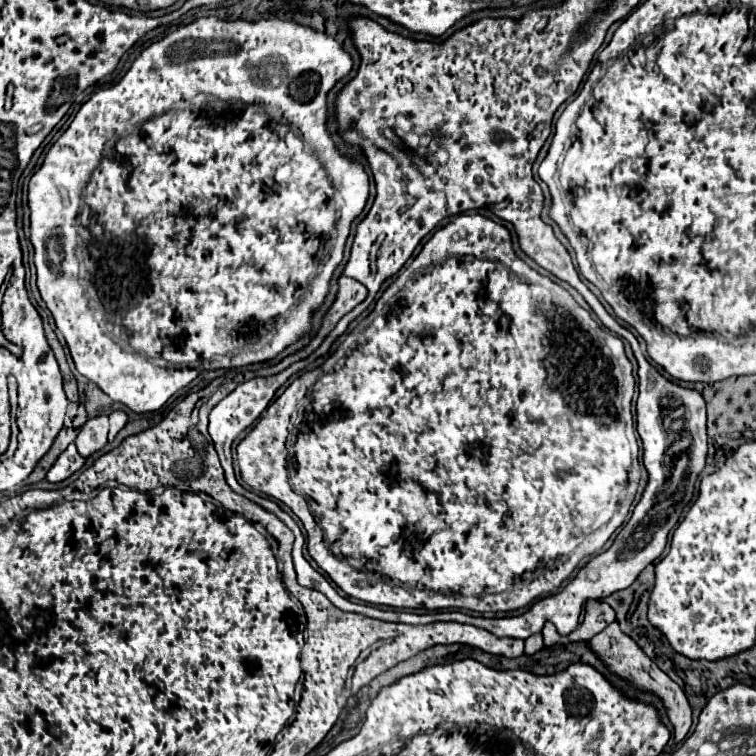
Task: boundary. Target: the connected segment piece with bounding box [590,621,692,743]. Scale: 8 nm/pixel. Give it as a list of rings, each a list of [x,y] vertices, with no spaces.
[[[618,621],[610,623],[602,633],[598,633],[596,637],[592,637],[592,639],[590,639],[590,645],[592,645],[592,649],[596,651],[596,655],[608,663],[608,667],[610,667],[612,673],[616,673],[616,675],[628,679],[630,683],[634,683],[636,687],[640,687],[640,689],[644,689],[644,691],[654,691],[656,695],[660,695],[660,697],[664,699],[664,705],[666,705],[666,709],[668,709],[668,717],[670,717],[670,721],[672,721],[672,725],[674,725],[676,743],[682,741],[682,739],[686,737],[690,725],[692,725],[692,711],[690,711],[688,699],[684,697],[682,687],[680,687],[678,683],[674,683],[664,671],[660,671],[660,669],[646,657],[646,653],[636,645],[634,639],[630,639],[628,635],[624,635],[624,633],[620,631]]]

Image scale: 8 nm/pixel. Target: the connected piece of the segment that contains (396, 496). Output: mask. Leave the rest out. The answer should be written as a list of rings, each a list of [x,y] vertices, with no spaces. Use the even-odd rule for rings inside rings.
[[[460,215],[454,221],[450,221],[448,225],[444,225],[442,229],[438,229],[422,247],[422,251],[416,255],[416,259],[404,267],[396,281],[382,293],[382,297],[378,299],[374,311],[354,329],[350,331],[344,341],[338,345],[336,353],[332,353],[320,367],[306,371],[304,375],[300,375],[298,379],[294,379],[288,389],[272,403],[266,407],[266,411],[260,415],[258,423],[254,425],[254,429],[238,443],[236,451],[238,451],[238,465],[240,465],[240,475],[244,479],[246,485],[250,485],[254,491],[260,491],[268,497],[280,499],[286,507],[292,509],[292,513],[298,515],[298,519],[304,523],[306,529],[306,545],[308,545],[308,553],[310,557],[320,565],[320,569],[324,569],[330,579],[350,597],[362,599],[366,603],[372,605],[388,605],[388,607],[408,607],[408,609],[470,609],[470,611],[480,611],[480,613],[488,613],[488,611],[518,611],[528,607],[530,603],[534,603],[536,599],[554,593],[562,581],[566,581],[572,571],[582,563],[584,557],[594,555],[594,551],[598,553],[606,541],[610,539],[610,535],[624,523],[630,505],[634,501],[636,489],[638,489],[638,481],[640,481],[640,463],[638,463],[638,445],[636,445],[636,435],[634,435],[634,421],[632,421],[632,393],[634,393],[634,377],[632,377],[632,363],[628,361],[626,353],[624,353],[624,343],[620,337],[604,331],[594,319],[592,315],[582,309],[574,297],[558,283],[554,283],[550,277],[540,275],[538,271],[534,271],[532,267],[528,267],[516,253],[512,247],[512,237],[510,231],[500,225],[494,223],[488,217],[482,215]],[[616,393],[624,393],[628,395],[628,421],[624,417],[618,415],[616,407],[614,407],[614,397]]]

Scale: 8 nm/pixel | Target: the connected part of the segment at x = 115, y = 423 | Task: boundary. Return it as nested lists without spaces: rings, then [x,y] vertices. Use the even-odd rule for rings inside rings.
[[[112,411],[110,413],[110,433],[108,433],[108,441],[112,441],[116,437],[116,433],[126,425],[126,413],[124,411]]]

